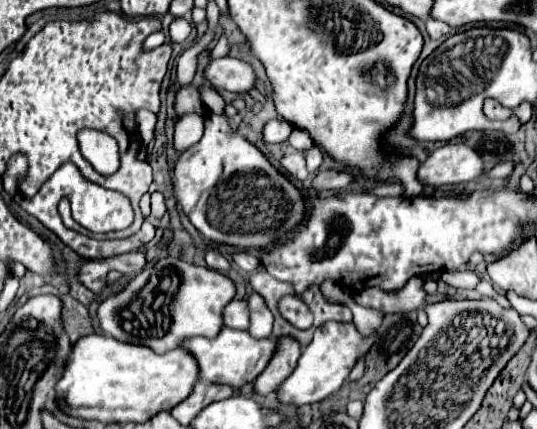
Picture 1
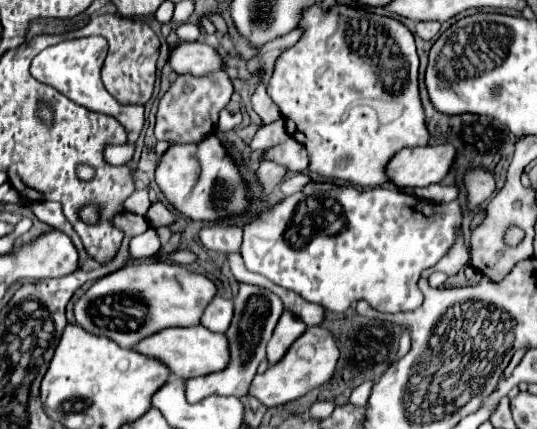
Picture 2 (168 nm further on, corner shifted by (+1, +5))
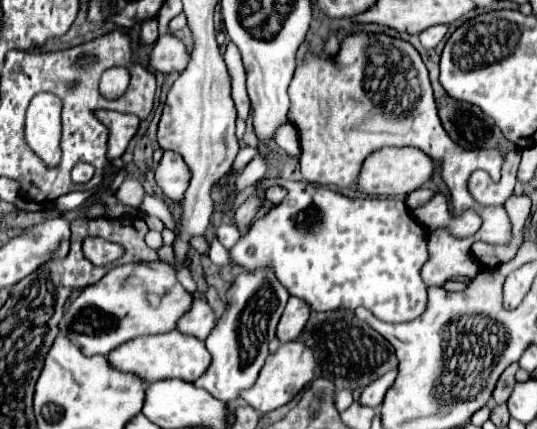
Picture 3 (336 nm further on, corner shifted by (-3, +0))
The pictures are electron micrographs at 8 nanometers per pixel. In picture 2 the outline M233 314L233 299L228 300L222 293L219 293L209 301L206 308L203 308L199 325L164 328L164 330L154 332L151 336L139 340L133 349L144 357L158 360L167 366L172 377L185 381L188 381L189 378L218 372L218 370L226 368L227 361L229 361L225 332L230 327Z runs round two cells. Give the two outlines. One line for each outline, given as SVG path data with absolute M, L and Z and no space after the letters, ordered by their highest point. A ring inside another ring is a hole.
M222 293L215 295L209 301L200 317L199 325L209 332L225 333L230 327L231 317L234 314L233 299L228 300Z
M202 325L164 328L164 330L154 332L151 336L139 340L133 349L144 357L158 360L167 366L172 377L185 381L189 378L218 372L226 368L227 361L229 361L225 333L209 332Z

